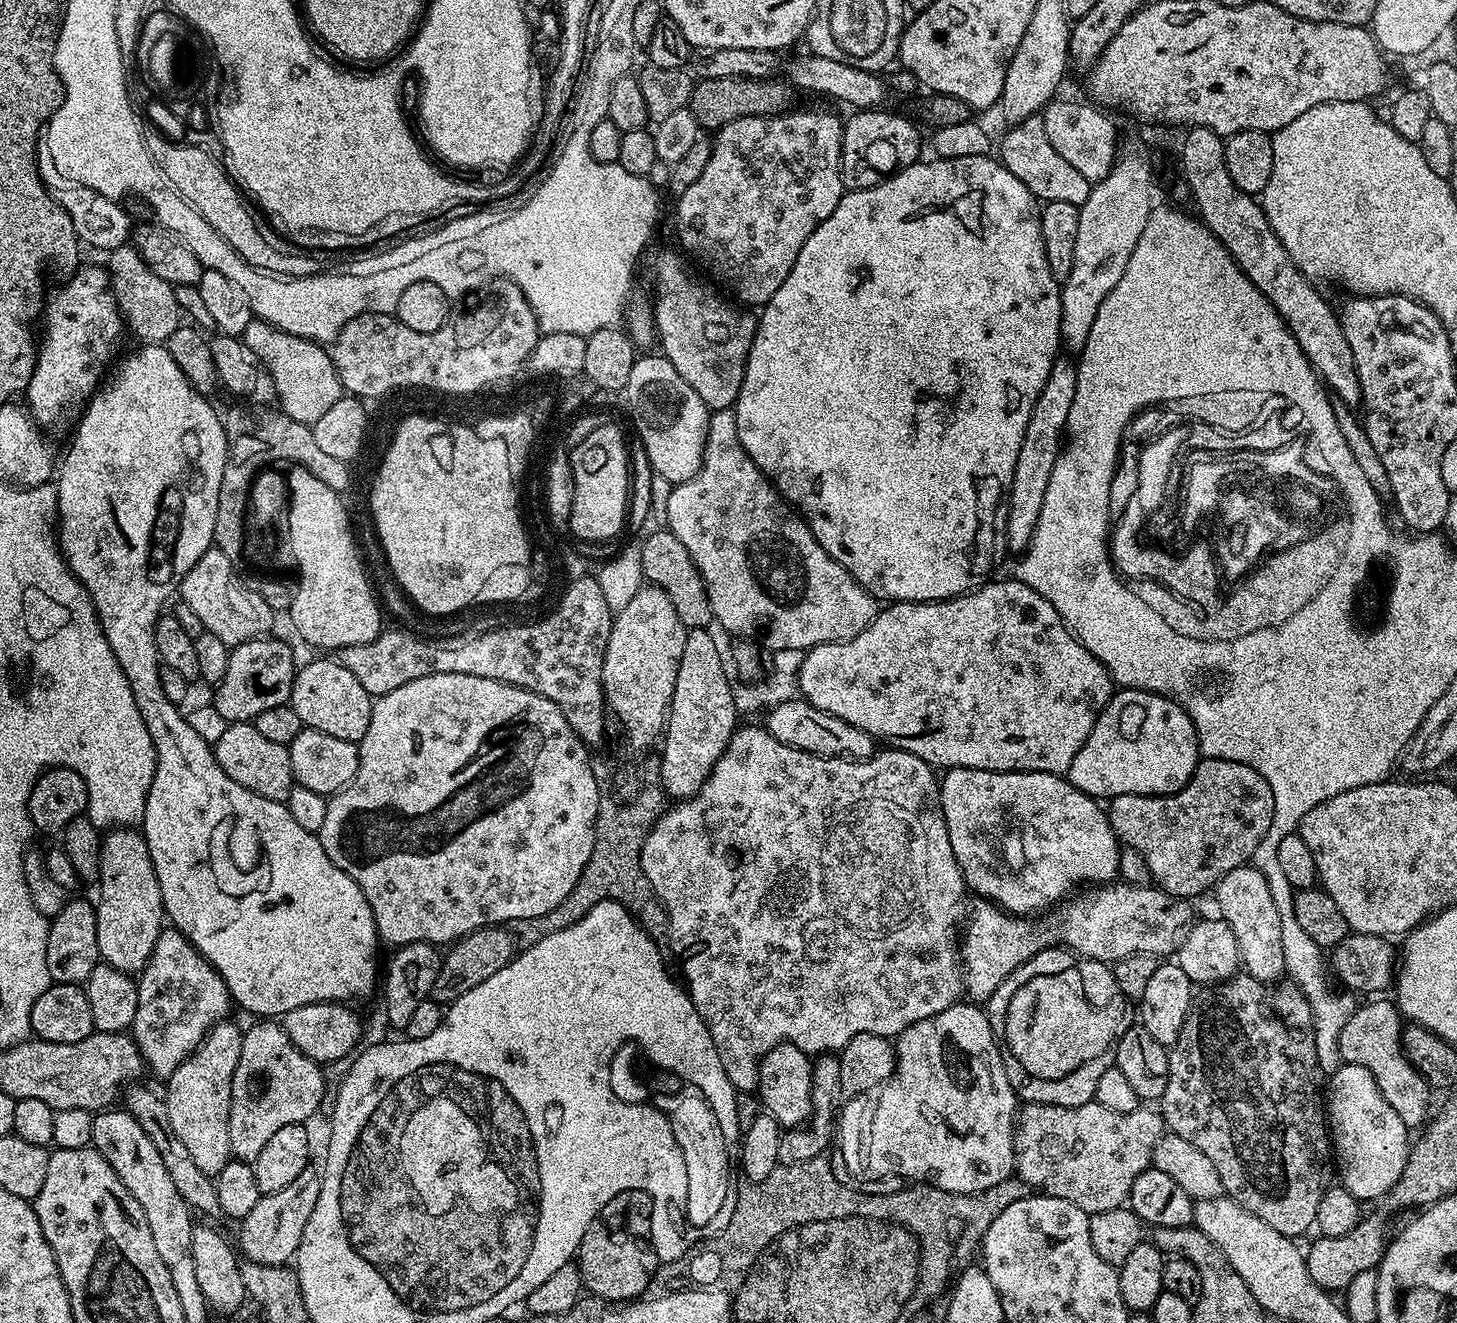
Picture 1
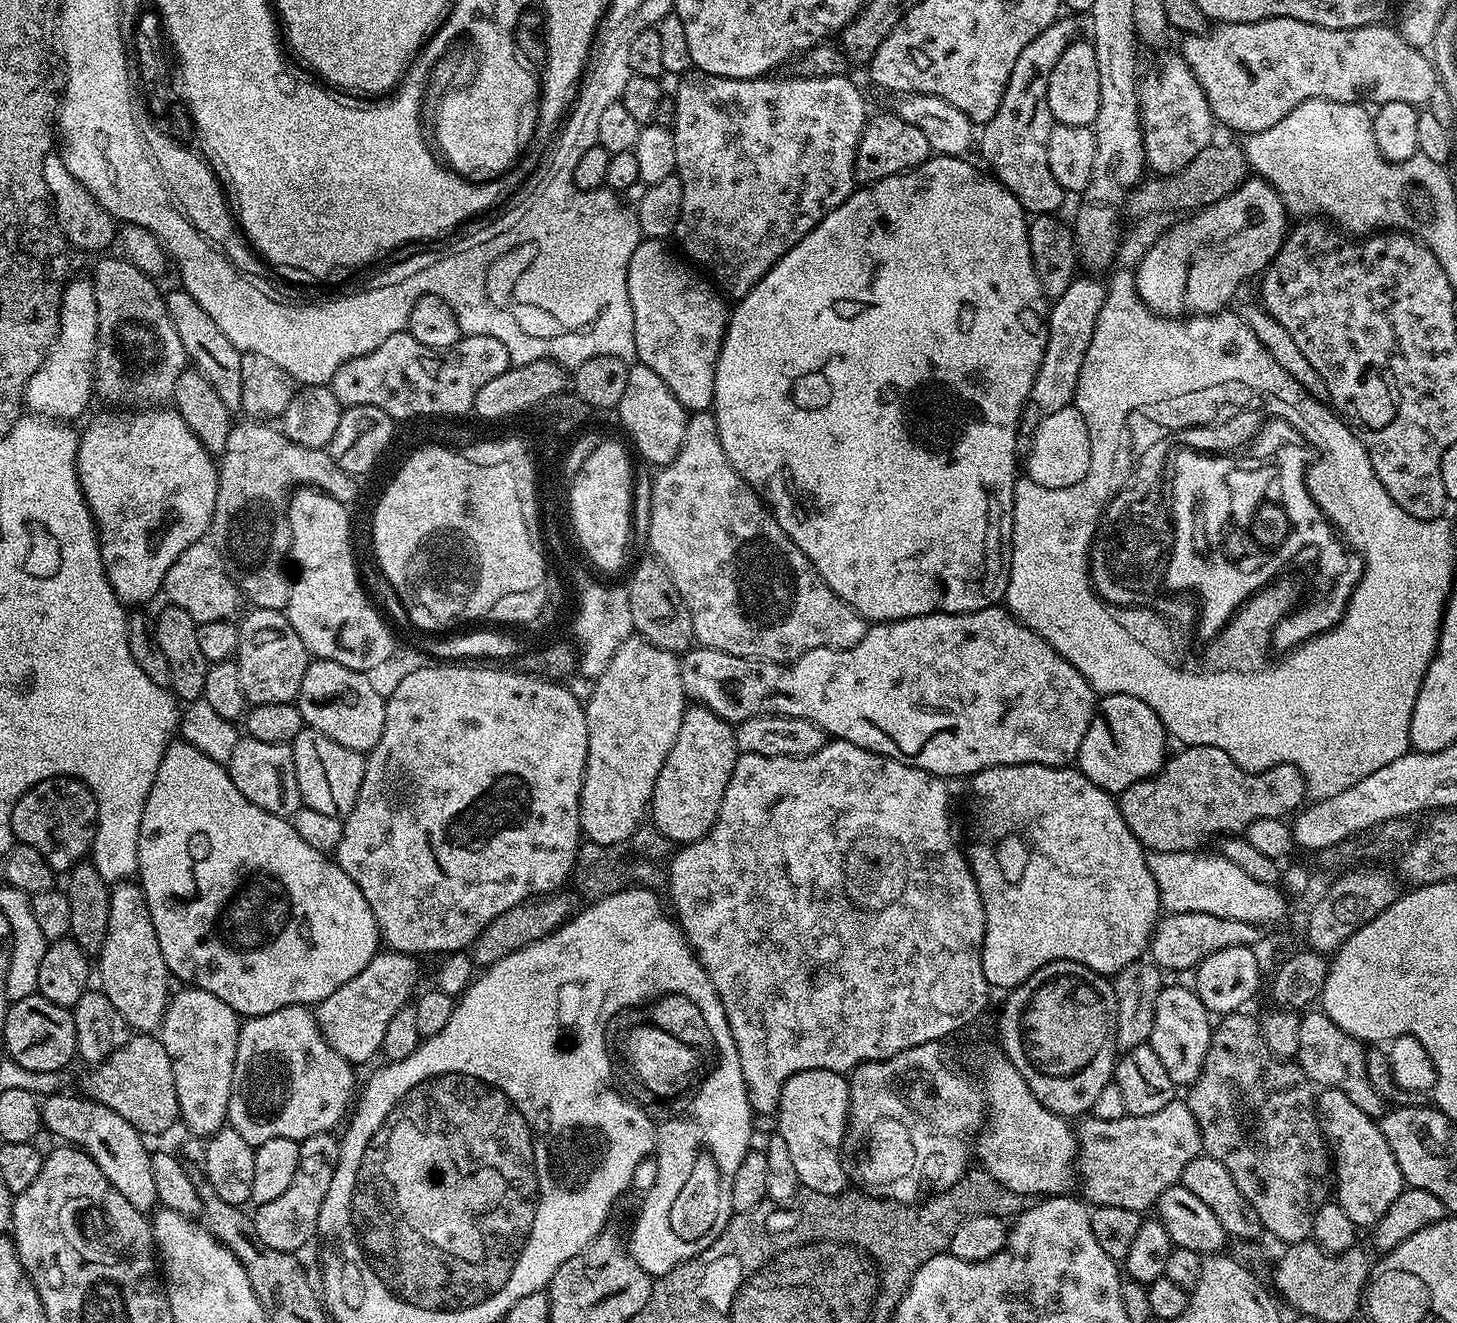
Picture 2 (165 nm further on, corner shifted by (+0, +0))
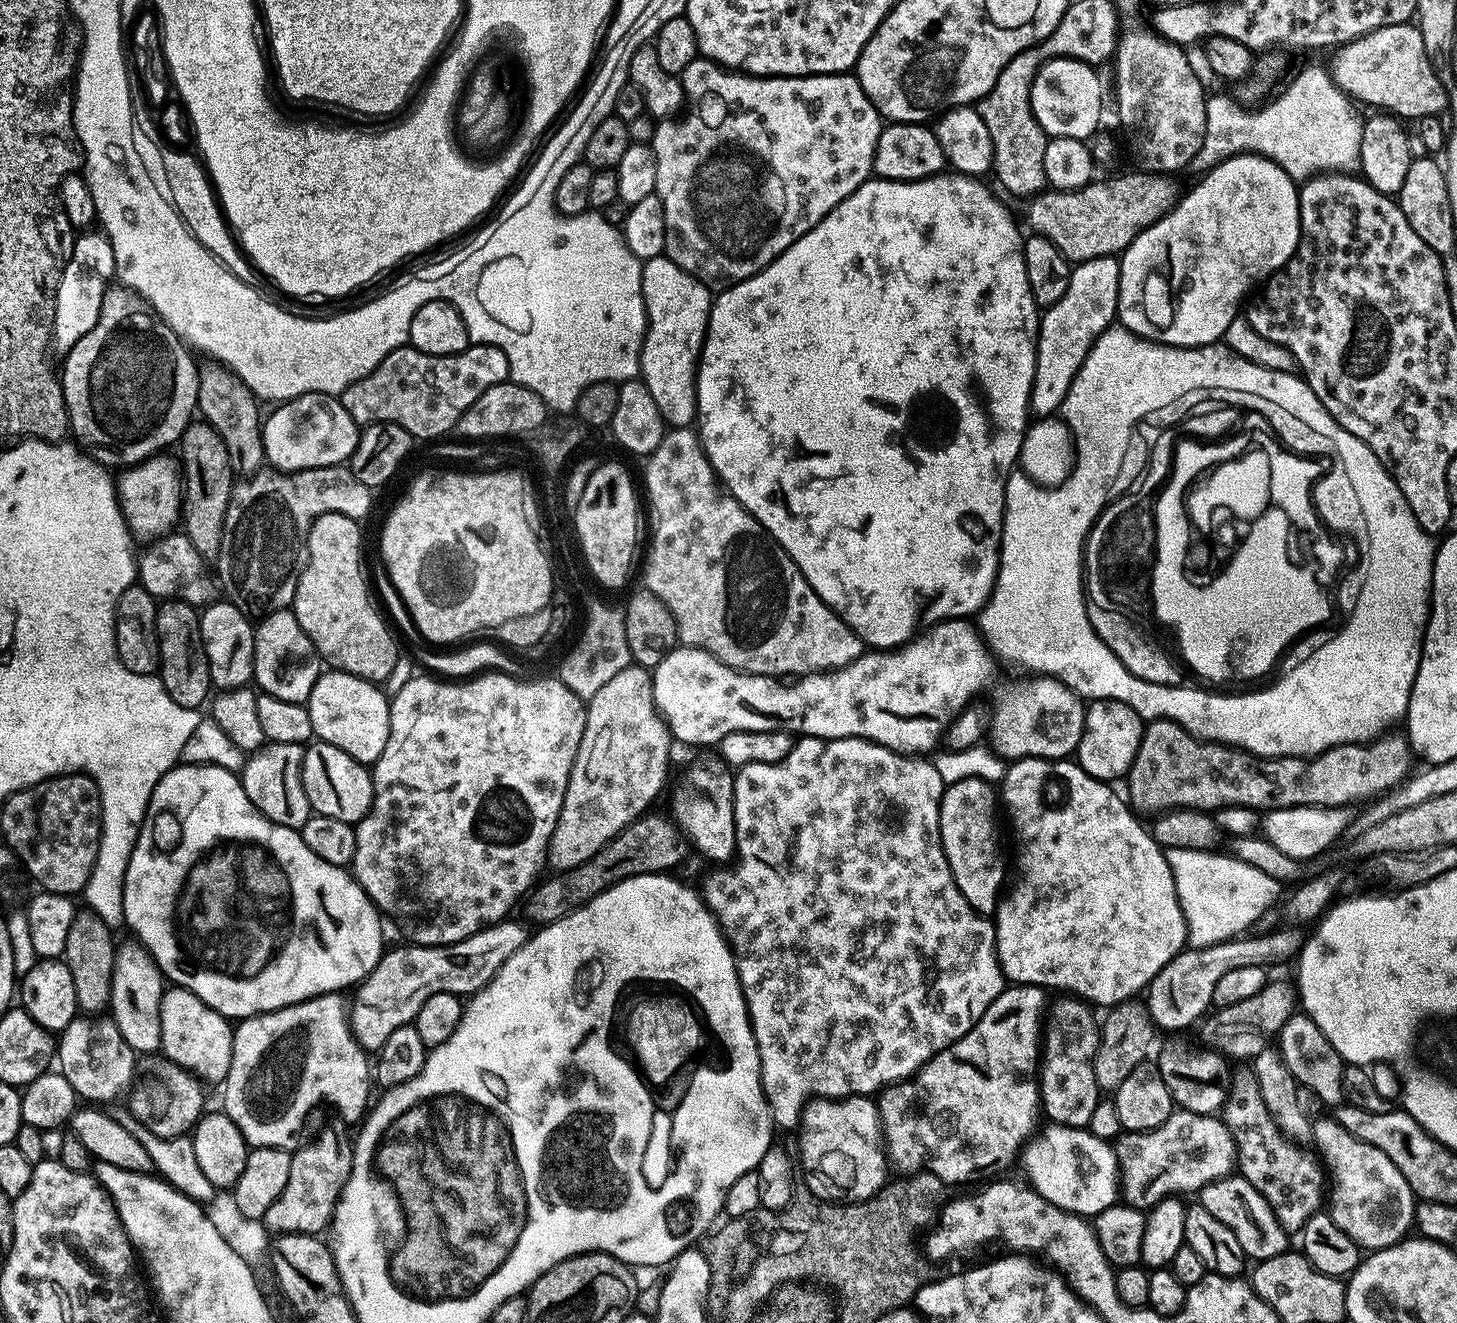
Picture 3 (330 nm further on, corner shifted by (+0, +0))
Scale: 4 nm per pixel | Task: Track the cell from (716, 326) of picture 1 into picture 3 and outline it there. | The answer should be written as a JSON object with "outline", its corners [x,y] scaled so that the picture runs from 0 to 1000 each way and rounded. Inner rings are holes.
{"outline":[[[457,193],[450,193],[441,197],[441,225],[445,238],[445,249],[442,251],[442,261],[439,265],[439,283],[449,307],[454,313],[456,321],[461,324],[472,324],[478,317],[478,310],[478,280],[480,274],[480,266],[483,264],[483,253],[486,249],[486,241],[490,226],[490,221],[479,210],[471,207]]]}

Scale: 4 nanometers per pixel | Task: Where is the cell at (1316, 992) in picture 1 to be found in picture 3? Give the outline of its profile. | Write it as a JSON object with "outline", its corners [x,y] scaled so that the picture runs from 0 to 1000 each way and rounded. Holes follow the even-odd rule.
{"outline":[[[809,640],[800,643],[815,698],[814,712],[819,717],[830,717],[854,705],[852,704],[859,700],[859,694],[865,693],[875,682],[880,671],[877,665],[867,661],[863,655],[844,646],[835,645]]]}

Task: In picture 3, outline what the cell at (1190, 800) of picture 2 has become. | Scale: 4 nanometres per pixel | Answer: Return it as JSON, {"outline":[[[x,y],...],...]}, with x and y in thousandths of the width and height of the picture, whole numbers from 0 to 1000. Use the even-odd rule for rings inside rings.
{"outline":[[[789,544],[785,548],[785,554],[784,555],[784,561],[781,564],[781,570],[778,570],[778,576],[776,579],[773,587],[774,592],[774,604],[776,605],[776,610],[780,615],[791,614],[790,615],[801,612],[803,611],[823,611],[824,612],[834,612],[836,611],[844,611],[845,608],[849,608],[853,611],[861,611],[863,612],[872,612],[874,611],[887,611],[888,609],[896,609],[898,608],[900,611],[920,611],[927,609],[927,608],[933,608],[934,606],[941,606],[946,602],[950,601],[951,599],[955,598],[958,593],[963,590],[966,589],[969,574],[970,575],[970,569],[969,563],[966,562],[966,556],[953,556],[954,555],[948,555],[944,559],[940,559],[935,562],[919,562],[918,565],[911,565],[905,571],[896,573],[894,571],[860,571],[858,568],[854,568],[852,565],[847,565],[845,562],[836,562],[834,559],[824,559],[822,556],[817,556],[816,553],[810,547],[806,547],[805,544]]]}

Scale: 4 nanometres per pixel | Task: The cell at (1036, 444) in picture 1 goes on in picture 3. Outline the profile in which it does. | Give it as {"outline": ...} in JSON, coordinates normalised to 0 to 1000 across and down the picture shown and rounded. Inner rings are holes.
{"outline":[[[766,193],[742,197],[734,205],[732,222],[729,222],[729,225],[714,240],[707,303],[708,311],[712,315],[721,315],[727,311],[734,295],[734,289],[737,289],[743,274],[745,274],[745,268],[748,268],[751,259],[767,241],[768,218],[769,197]]]}

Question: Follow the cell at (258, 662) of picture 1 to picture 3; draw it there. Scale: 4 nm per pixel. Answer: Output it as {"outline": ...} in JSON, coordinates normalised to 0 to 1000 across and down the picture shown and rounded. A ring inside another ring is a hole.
{"outline":[[[198,460],[181,466],[175,472],[174,482],[174,517],[182,526],[194,528],[194,531],[205,531],[211,533],[213,522],[218,515],[221,507],[220,495],[217,494],[216,485],[205,473],[205,467]]]}

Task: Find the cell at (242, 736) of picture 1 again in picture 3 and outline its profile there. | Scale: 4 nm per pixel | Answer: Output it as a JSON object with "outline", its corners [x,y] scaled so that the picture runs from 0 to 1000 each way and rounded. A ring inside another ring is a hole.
{"outline":[[[182,562],[181,565],[168,574],[167,582],[164,584],[169,603],[172,603],[173,608],[191,624],[205,627],[216,616],[210,603],[210,594],[207,593],[209,567],[208,562]]]}

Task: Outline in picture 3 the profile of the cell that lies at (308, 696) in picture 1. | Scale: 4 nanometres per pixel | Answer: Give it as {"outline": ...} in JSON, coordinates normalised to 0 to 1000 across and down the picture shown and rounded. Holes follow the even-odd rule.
{"outline":[[[222,506],[218,515],[216,515],[216,522],[213,522],[210,534],[213,540],[214,556],[217,559],[222,559],[226,564],[232,564],[232,567],[237,567],[240,573],[251,579],[255,579],[259,573],[262,573],[262,567],[265,567],[265,558],[268,558],[268,529],[260,516],[249,514],[240,508]]]}

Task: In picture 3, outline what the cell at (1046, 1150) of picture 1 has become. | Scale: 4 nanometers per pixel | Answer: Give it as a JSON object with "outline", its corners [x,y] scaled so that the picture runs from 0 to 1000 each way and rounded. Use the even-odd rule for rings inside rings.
{"outline":[[[812,839],[805,840],[798,851],[789,856],[771,856],[765,867],[769,880],[771,909],[783,915],[792,912],[801,904],[813,902],[810,901],[823,902],[830,893],[846,888],[850,880],[848,861],[839,846]]]}

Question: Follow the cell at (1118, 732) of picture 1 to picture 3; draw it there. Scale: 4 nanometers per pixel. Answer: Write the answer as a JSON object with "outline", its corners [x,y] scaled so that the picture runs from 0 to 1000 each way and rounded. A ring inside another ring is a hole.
{"outline":[[[749,530],[744,540],[744,554],[737,569],[741,580],[745,582],[745,585],[758,591],[766,591],[768,587],[769,589],[774,587],[778,576],[778,570],[781,570],[786,546],[780,538],[773,534],[773,531]]]}

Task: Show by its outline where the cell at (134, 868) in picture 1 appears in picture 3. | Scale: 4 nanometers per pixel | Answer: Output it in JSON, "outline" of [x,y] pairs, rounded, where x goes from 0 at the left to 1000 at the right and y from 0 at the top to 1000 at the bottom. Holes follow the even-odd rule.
{"outline":[[[95,712],[90,713],[83,713],[80,717],[75,770],[81,776],[84,785],[86,785],[91,795],[94,797],[109,796],[111,788],[110,761],[111,760],[111,751],[114,746],[114,738],[100,717],[98,717]]]}

